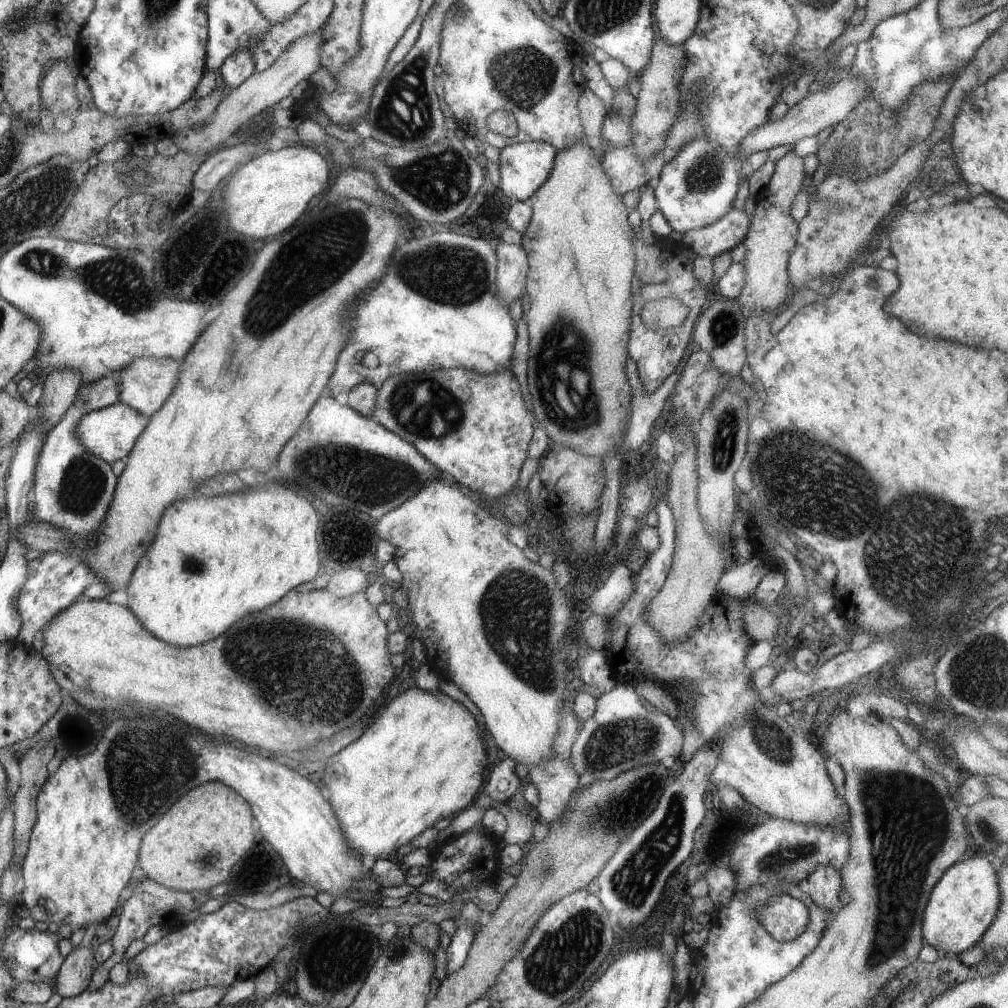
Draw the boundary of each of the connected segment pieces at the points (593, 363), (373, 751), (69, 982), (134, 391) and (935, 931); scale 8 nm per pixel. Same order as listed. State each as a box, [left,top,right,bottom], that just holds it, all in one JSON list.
[[521,138,635,464],[322,686,488,860],[54,944,99,999],[116,357,182,417],[921,853,1000,956]]

